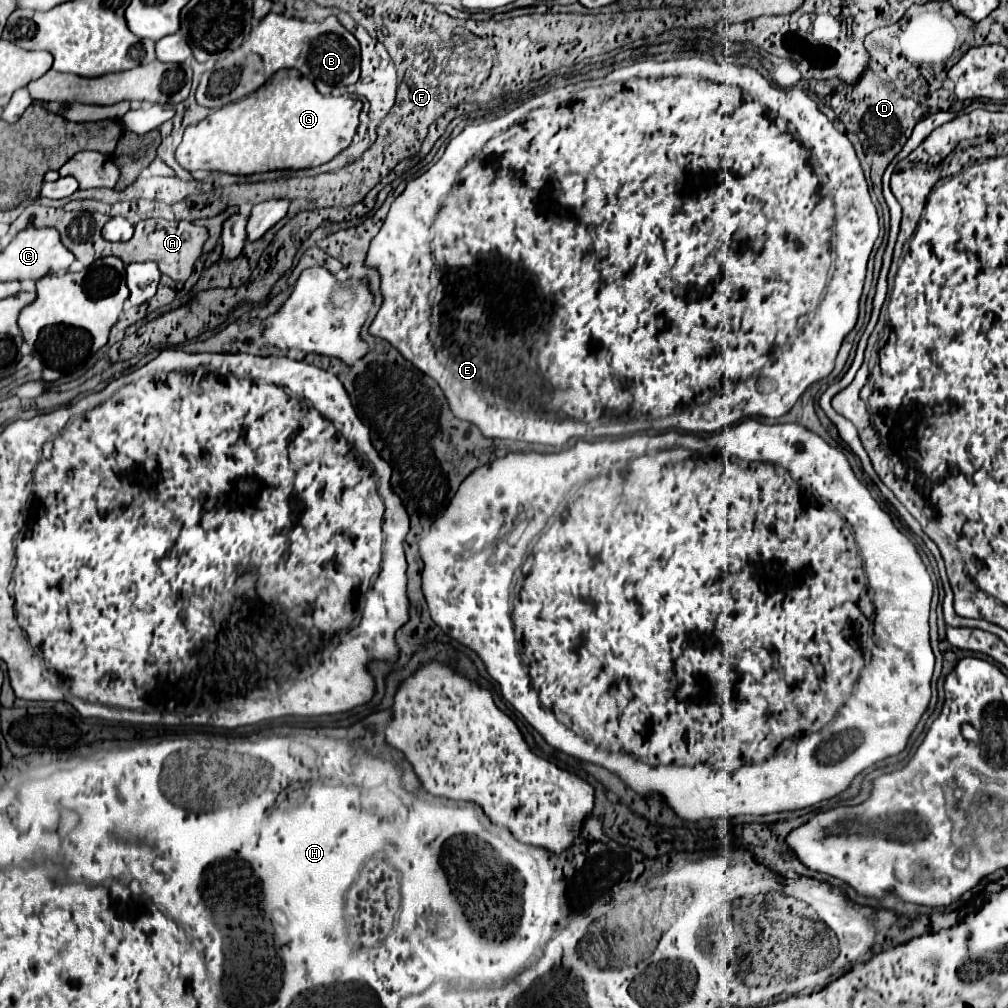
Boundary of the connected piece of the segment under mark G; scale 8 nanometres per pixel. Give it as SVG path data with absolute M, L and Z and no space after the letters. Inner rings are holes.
M280 69L256 93L186 127L176 161L190 173L208 169L232 175L318 167L352 143L360 109L358 99L320 95L300 71Z

